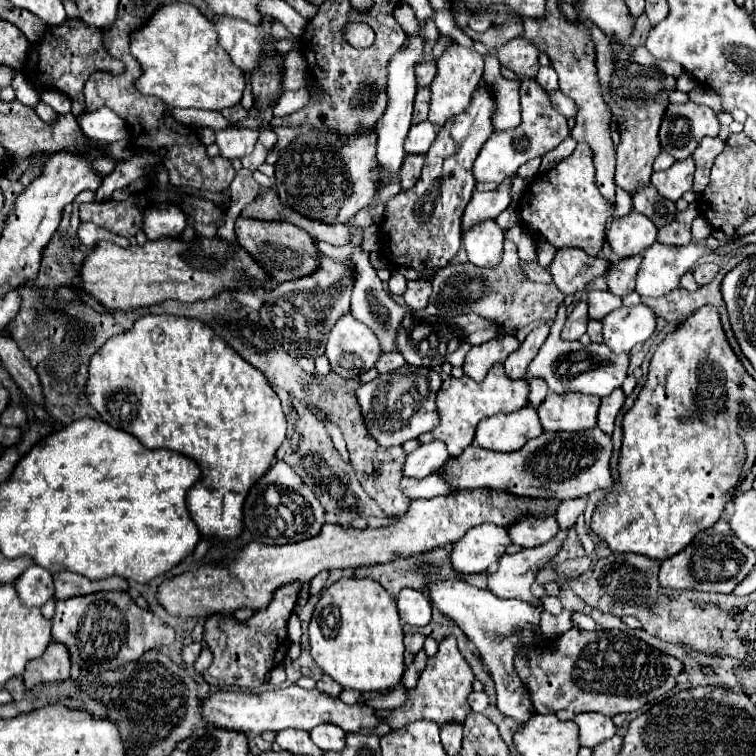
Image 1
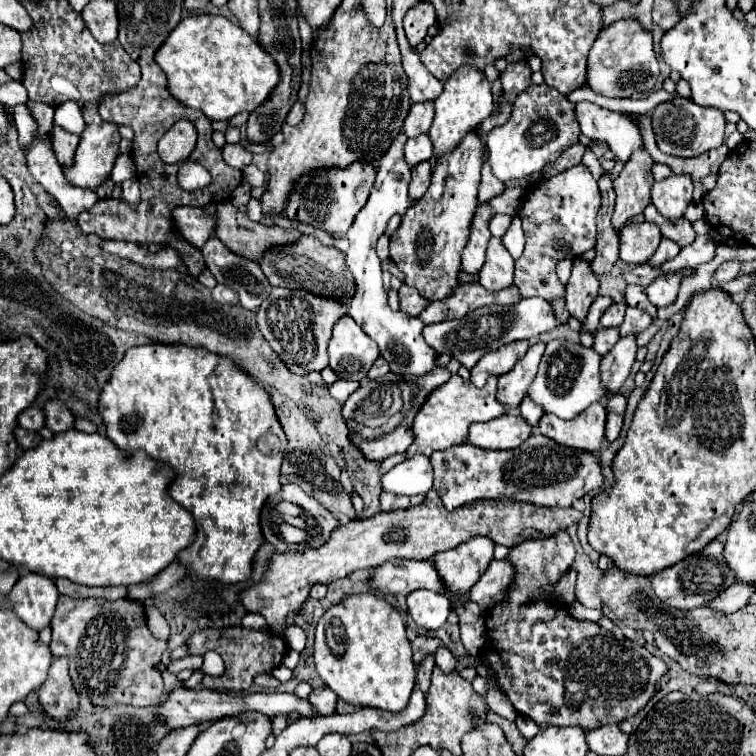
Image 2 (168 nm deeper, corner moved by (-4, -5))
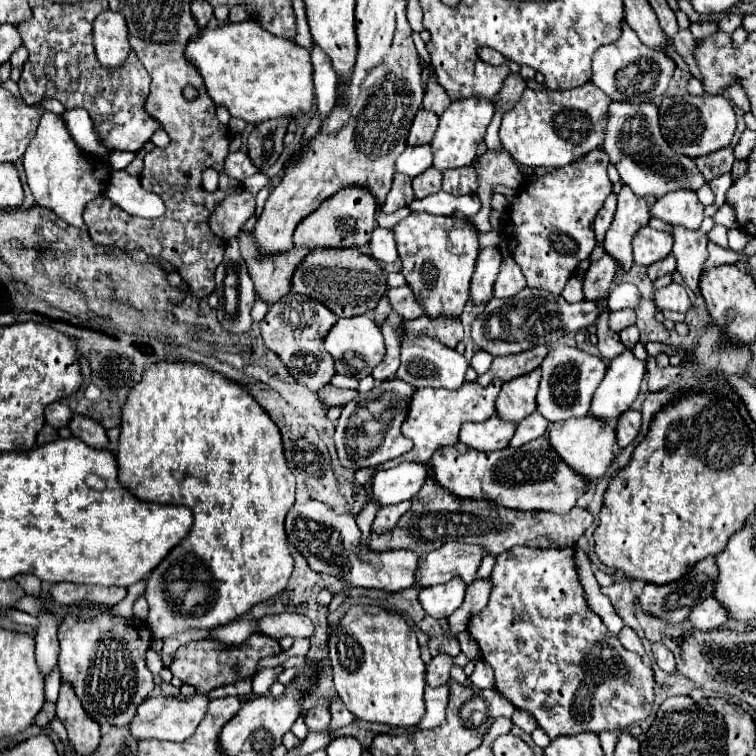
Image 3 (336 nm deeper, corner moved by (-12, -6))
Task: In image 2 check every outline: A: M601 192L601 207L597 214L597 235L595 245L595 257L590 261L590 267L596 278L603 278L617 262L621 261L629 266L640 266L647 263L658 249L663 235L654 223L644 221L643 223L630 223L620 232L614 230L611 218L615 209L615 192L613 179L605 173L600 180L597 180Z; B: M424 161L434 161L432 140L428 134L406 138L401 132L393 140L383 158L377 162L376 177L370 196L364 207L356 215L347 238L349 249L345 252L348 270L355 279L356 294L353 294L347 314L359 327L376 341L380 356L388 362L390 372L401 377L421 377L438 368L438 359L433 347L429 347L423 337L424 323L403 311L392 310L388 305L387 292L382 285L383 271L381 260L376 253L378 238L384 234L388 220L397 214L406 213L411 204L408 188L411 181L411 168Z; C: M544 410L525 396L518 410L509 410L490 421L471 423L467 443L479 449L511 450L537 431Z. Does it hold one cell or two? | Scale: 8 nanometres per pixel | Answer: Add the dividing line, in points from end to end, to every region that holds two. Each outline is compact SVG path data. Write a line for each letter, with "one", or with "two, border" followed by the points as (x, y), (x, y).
A: two, border (619, 232), (618, 258), (620, 260)
B: two, border (407, 138), (403, 143), (403, 159), (411, 167)
C: two, border (518, 410), (519, 415), (536, 430)

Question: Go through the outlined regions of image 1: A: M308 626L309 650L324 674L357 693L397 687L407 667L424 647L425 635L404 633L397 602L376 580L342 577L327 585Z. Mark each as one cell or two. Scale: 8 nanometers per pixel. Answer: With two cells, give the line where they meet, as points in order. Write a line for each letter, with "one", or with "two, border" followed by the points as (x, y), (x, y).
A: two, border (405, 634), (402, 639), (404, 644), (403, 664), (405, 666)

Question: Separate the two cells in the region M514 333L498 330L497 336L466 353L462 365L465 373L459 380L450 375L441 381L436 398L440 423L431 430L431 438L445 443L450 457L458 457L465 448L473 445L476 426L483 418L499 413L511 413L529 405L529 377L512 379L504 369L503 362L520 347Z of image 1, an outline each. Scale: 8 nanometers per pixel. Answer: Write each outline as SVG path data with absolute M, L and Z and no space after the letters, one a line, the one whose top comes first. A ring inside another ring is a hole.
M500 329L492 340L473 346L466 353L462 365L465 375L476 382L484 380L492 366L506 361L508 356L520 347L521 343L518 341L514 333Z
M503 363L492 366L484 380L476 382L468 375L459 380L450 375L441 381L436 398L440 423L431 430L431 438L445 443L450 457L458 457L465 448L473 445L476 426L483 418L499 413L511 413L529 405L529 377L512 379L504 369Z

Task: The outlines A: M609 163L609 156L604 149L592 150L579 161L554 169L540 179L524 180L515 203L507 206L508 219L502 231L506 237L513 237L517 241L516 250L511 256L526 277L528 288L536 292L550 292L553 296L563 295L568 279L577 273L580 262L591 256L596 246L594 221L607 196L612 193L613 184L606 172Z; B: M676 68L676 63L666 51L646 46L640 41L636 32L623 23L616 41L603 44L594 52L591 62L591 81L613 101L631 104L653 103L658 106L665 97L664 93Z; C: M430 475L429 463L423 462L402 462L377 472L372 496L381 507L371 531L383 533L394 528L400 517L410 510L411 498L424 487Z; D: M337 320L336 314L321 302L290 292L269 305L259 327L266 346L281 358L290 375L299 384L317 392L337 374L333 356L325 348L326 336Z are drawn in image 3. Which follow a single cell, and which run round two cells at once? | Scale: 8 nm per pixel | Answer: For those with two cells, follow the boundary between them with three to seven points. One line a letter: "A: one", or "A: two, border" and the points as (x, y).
A: one
B: one
C: two, border (410, 500), (406, 499), (381, 507)
D: one

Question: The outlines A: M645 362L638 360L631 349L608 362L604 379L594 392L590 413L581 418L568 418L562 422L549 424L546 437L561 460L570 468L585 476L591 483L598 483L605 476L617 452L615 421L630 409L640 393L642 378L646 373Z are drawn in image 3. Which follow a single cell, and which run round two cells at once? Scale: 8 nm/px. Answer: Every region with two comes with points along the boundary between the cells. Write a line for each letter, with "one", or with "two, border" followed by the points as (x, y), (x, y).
A: two, border (589, 413), (601, 419), (614, 421)

